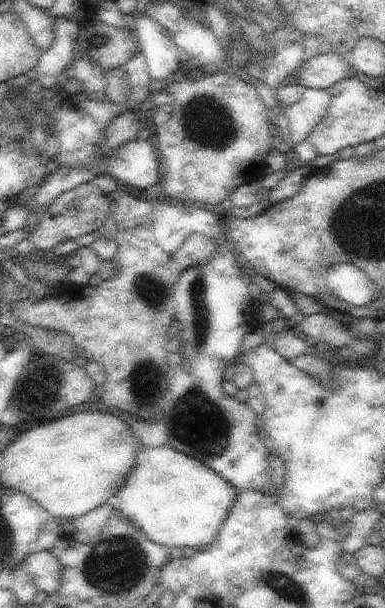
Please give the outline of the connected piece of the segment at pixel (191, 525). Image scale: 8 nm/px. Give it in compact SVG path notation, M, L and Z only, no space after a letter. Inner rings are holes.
M165 446L165 448L147 448L147 450L143 448L141 450L141 454L135 460L135 468L125 478L123 488L119 490L117 498L119 498L121 514L125 514L131 522L143 528L143 534L151 542L170 549L173 547L183 549L185 546L199 549L201 546L211 544L219 536L238 492L229 482L221 478L220 474L211 470L200 460L195 460L192 456Z

